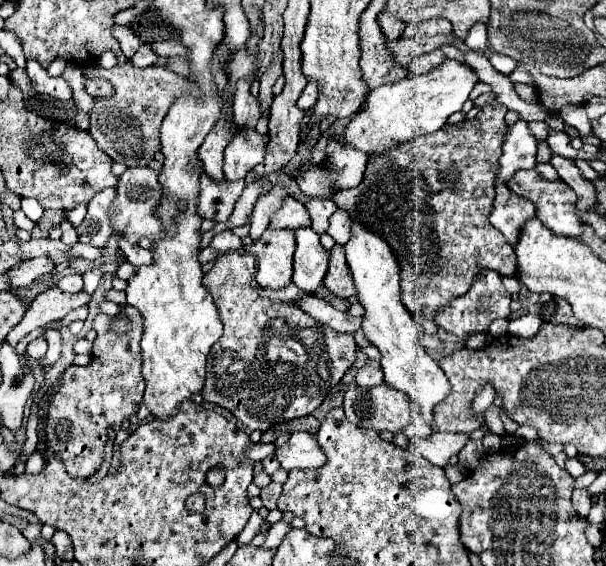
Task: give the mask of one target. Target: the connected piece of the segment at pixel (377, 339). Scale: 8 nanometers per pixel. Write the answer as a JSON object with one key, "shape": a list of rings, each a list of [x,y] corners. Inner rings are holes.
{"shape":[[[353,221],[351,239],[345,245],[345,251],[347,251],[347,265],[355,279],[357,299],[365,307],[365,315],[363,315],[365,337],[383,355],[381,367],[385,371],[385,383],[409,395],[411,412],[419,411],[425,423],[433,425],[435,407],[449,395],[451,385],[445,379],[445,373],[437,367],[435,359],[431,359],[425,353],[425,349],[417,345],[417,337],[415,337],[417,323],[409,315],[407,307],[401,303],[399,297],[401,267],[391,251],[391,245],[385,243],[385,239],[379,233],[369,231],[359,221]]]}

